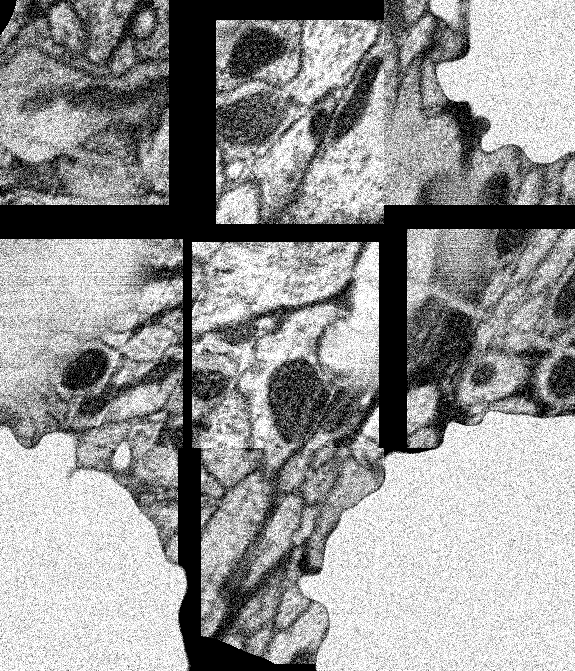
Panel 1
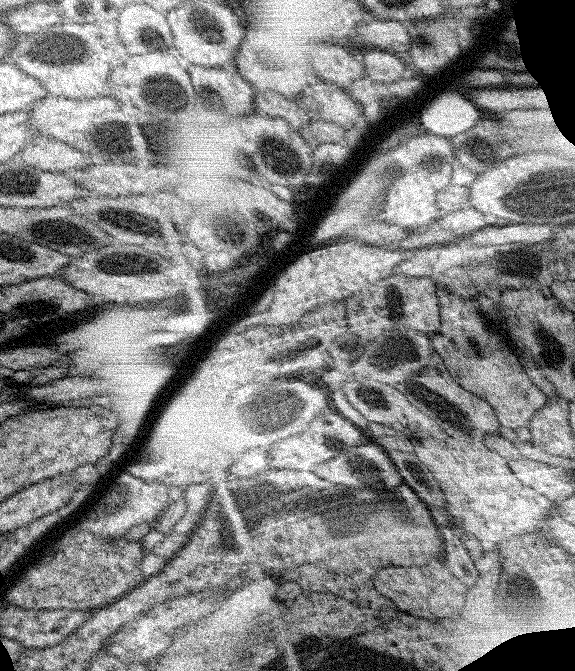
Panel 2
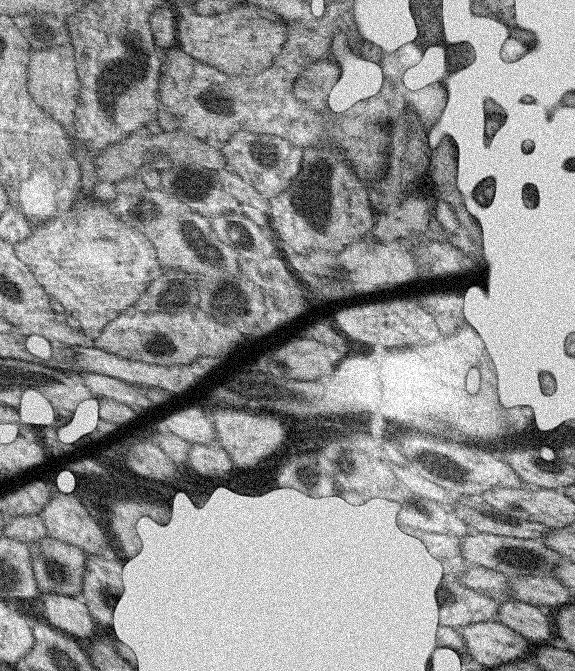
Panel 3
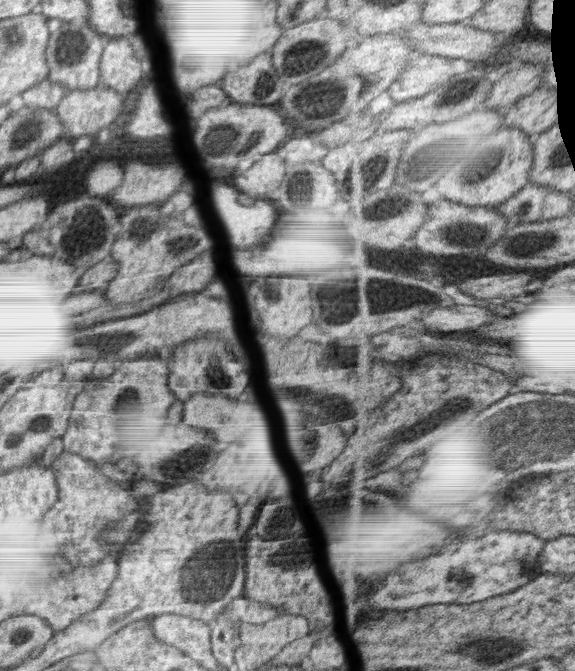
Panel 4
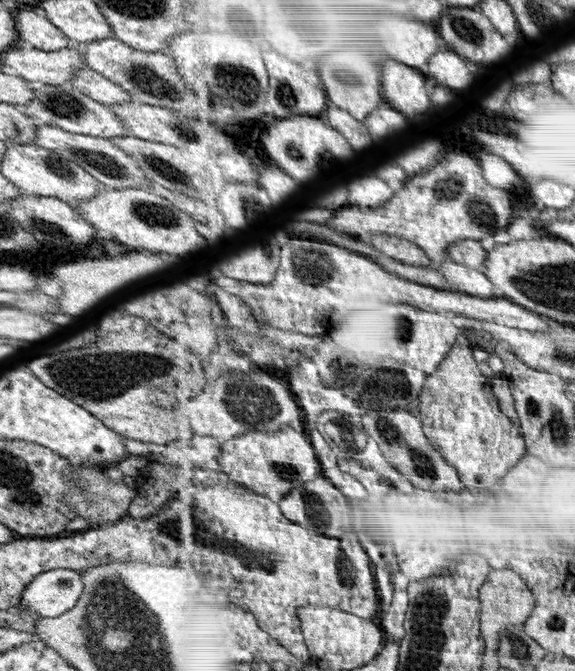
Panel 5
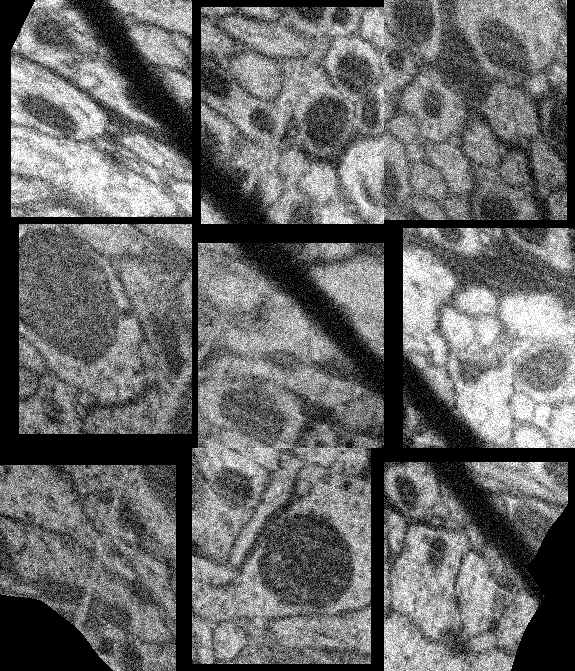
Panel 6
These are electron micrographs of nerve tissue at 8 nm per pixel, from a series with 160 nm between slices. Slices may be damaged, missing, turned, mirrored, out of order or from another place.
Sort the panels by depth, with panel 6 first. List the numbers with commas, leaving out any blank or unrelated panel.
6, 4, 2, 5, 3, 1

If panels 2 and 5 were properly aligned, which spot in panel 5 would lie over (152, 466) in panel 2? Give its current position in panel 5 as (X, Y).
(120, 412)

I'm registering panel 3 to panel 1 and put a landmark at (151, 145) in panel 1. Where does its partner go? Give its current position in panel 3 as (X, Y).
(422, 189)

